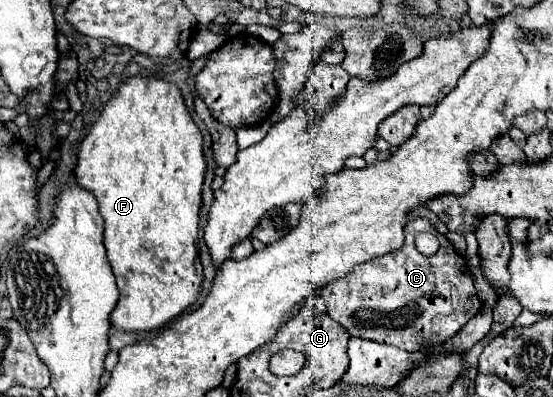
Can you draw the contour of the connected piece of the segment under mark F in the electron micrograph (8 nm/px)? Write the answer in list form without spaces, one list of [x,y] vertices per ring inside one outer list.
[[[129,76],[125,82],[121,82],[121,86],[117,88],[117,92],[109,98],[109,102],[105,104],[105,108],[101,110],[99,118],[93,122],[87,138],[83,138],[83,142],[79,144],[79,160],[77,160],[77,168],[75,168],[75,176],[77,182],[81,186],[85,186],[89,192],[95,194],[97,202],[99,202],[99,212],[105,220],[105,248],[107,248],[107,258],[111,262],[113,274],[117,278],[117,286],[119,286],[119,302],[111,314],[111,324],[117,330],[157,330],[163,324],[167,324],[169,320],[173,320],[175,316],[179,316],[185,308],[189,308],[199,294],[199,286],[203,280],[203,268],[199,264],[199,274],[195,268],[195,258],[197,258],[197,246],[195,246],[195,236],[199,234],[199,210],[201,210],[201,186],[205,182],[205,172],[207,172],[207,162],[205,162],[205,148],[203,148],[203,134],[199,130],[199,126],[193,122],[191,114],[187,112],[185,106],[185,98],[179,90],[177,84],[171,84],[167,80],[161,78],[145,78],[145,76]]]

